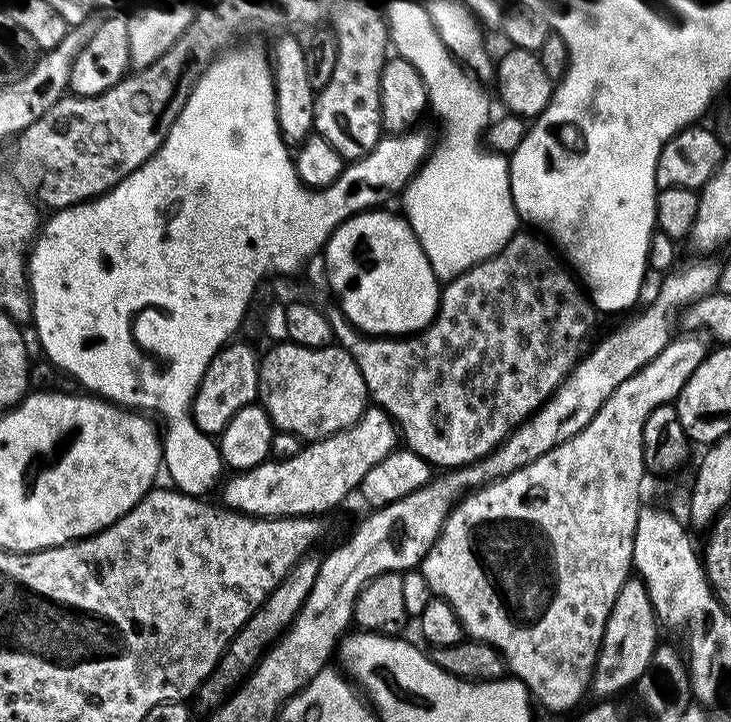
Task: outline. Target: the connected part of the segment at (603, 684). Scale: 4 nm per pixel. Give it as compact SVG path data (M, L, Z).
M629 578L622 590L618 590L618 598L614 598L614 606L610 610L610 618L606 622L600 643L600 653L596 656L596 670L591 687L597 692L597 697L615 697L615 692L620 692L631 684L633 687L649 671L652 656L658 650L656 628L658 629L656 611L652 609L644 581Z

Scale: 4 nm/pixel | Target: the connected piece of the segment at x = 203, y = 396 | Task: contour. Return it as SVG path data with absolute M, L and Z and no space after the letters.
M229 343L212 359L208 373L202 378L196 397L192 399L192 420L198 430L205 434L219 434L242 410L242 406L253 403L260 390L260 360L244 344Z

